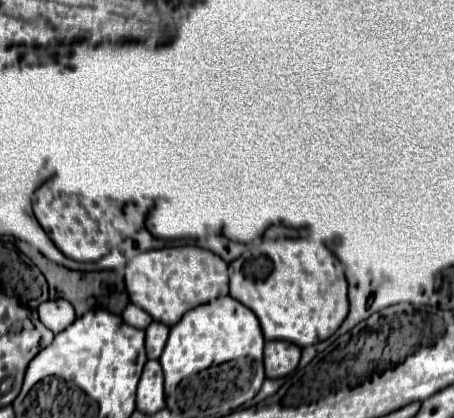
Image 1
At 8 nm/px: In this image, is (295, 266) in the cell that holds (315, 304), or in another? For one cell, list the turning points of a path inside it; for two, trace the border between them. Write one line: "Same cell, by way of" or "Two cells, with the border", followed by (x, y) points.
Same cell, by way of (303, 283)

